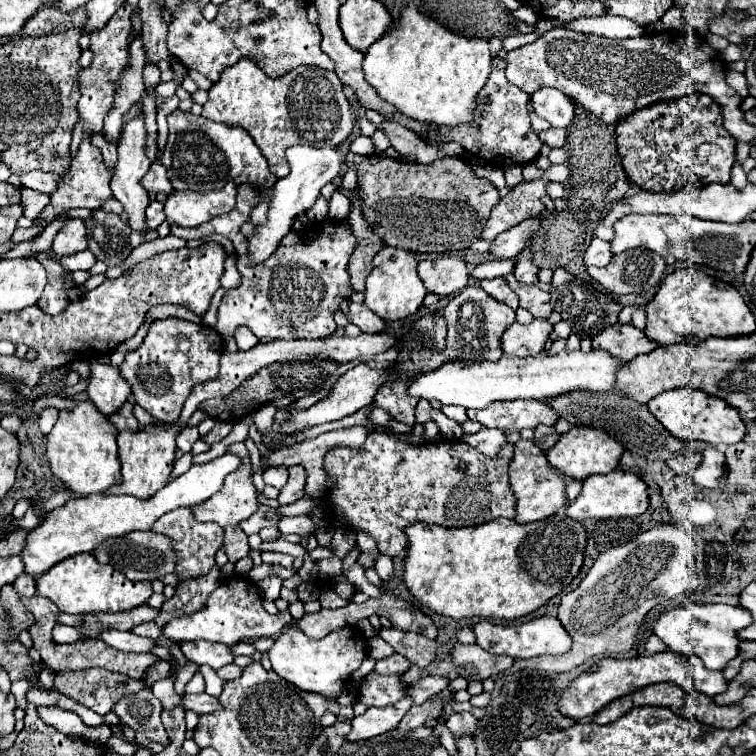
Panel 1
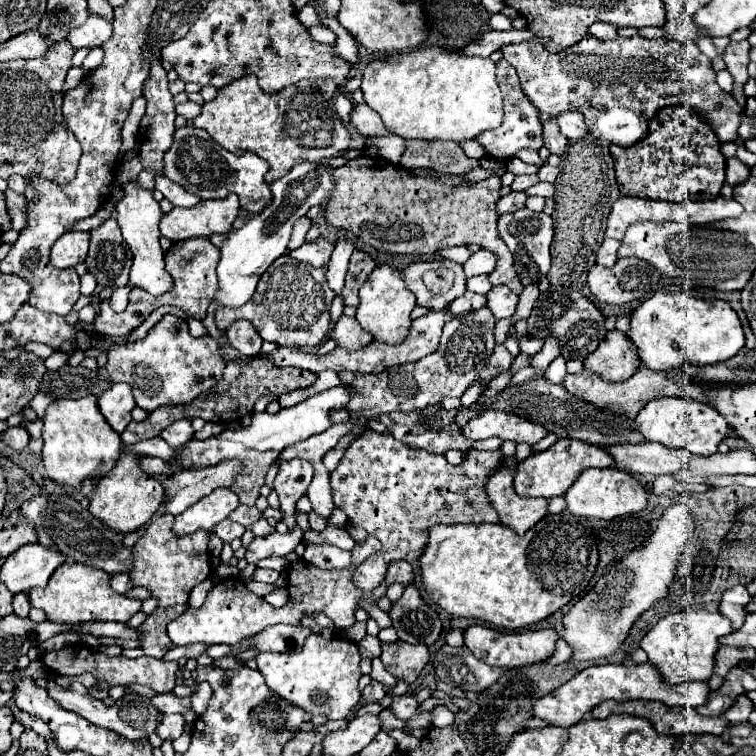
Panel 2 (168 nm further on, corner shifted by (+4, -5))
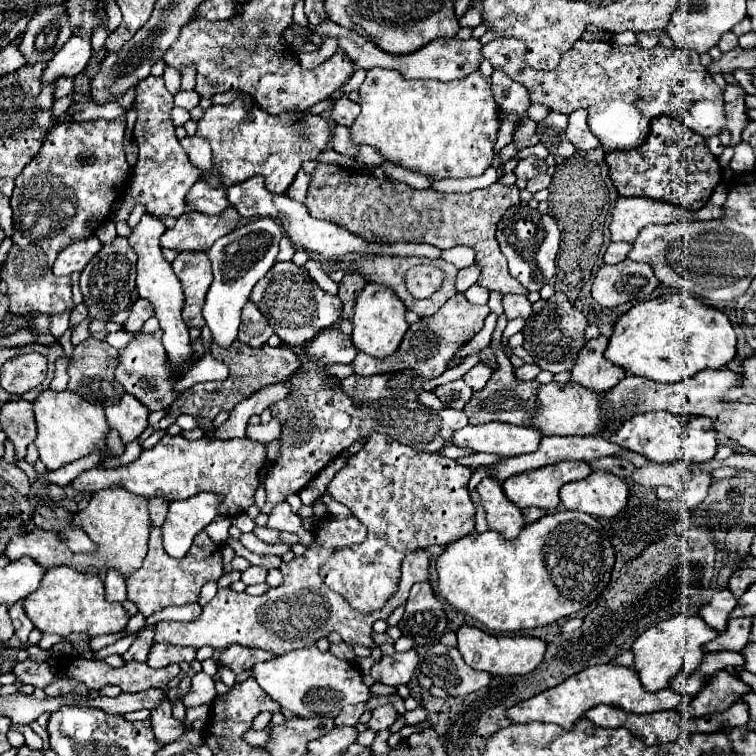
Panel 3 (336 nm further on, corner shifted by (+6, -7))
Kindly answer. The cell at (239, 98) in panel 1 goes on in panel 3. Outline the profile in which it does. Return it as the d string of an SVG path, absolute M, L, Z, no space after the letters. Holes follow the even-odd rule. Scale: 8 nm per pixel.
M237 98L229 106L211 106L209 110L205 110L203 118L197 122L197 136L203 136L205 140L209 140L211 152L213 152L213 170L219 172L221 184L233 186L233 184L245 182L253 176L263 176L269 192L285 194L287 188L291 186L295 174L299 172L301 164L305 160L315 160L327 148L327 144L331 140L331 130L323 116L313 116L313 114L299 112L299 110L271 116L265 110L261 110L259 106L245 110L243 100Z

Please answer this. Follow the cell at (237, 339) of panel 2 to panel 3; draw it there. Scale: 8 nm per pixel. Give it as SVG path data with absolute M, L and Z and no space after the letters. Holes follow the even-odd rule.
M249 300L245 308L241 310L241 328L239 328L239 342L259 348L267 342L267 338L273 334L271 324L265 320L265 316L257 310L257 306Z

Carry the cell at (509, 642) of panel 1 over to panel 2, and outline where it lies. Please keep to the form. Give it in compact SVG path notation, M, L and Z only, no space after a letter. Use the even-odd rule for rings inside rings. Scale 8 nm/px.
M473 624L465 630L465 646L473 652L475 658L491 664L491 666L505 666L505 668L519 668L531 666L537 662L547 660L553 656L557 648L559 634L555 630L523 630L523 632L497 632L489 626Z

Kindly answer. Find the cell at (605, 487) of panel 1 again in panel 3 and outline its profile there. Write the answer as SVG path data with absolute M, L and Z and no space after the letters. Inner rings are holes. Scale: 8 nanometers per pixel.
M601 470L565 484L559 496L567 510L579 510L595 518L613 518L625 508L629 486L619 476Z

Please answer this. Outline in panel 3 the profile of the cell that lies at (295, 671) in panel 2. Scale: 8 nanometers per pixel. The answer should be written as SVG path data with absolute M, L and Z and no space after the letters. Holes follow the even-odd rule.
M317 646L293 650L273 660L255 664L253 678L271 700L299 718L335 718L343 706L359 704L369 698L369 688L363 684L355 664L341 660L331 652L321 652Z

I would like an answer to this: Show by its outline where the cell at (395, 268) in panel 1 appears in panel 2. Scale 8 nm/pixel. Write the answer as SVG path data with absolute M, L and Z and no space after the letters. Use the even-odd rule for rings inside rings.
M391 264L377 266L367 282L359 288L359 306L357 306L357 320L359 324L373 334L375 340L387 344L399 344L407 336L411 328L411 310L415 308L415 294L411 294L403 282L403 272Z

